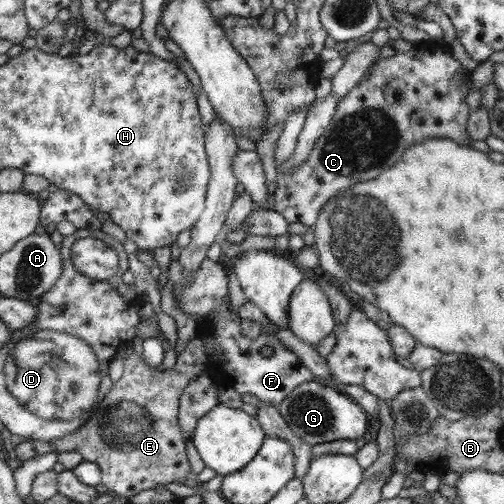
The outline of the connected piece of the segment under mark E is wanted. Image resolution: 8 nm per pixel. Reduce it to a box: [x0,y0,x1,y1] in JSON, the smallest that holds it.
[53,338,208,499]

